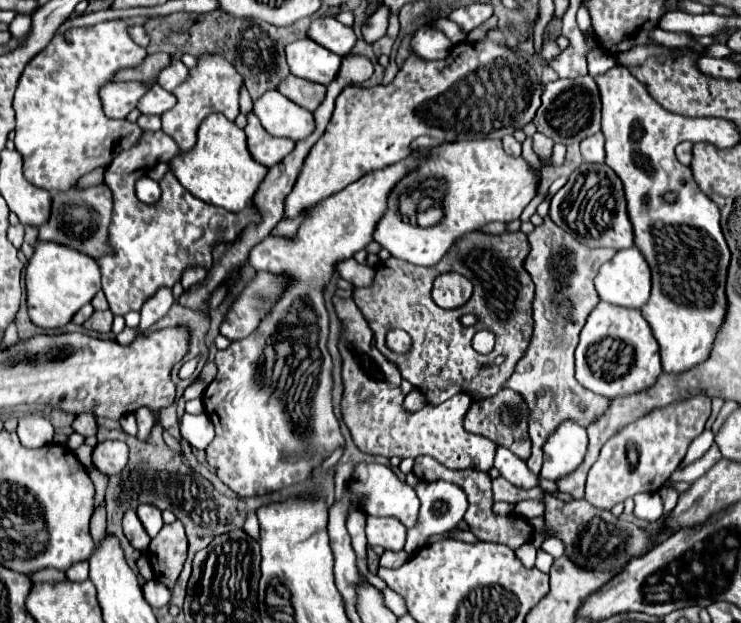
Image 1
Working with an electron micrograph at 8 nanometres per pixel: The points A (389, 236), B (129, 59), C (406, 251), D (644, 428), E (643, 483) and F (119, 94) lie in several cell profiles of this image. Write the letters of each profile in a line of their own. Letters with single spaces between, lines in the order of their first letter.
A C
B
D E
F

